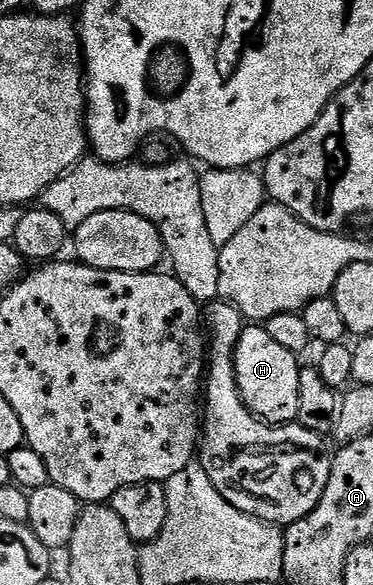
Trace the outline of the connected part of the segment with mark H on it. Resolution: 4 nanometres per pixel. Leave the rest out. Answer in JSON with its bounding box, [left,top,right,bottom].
[235,325,301,426]

